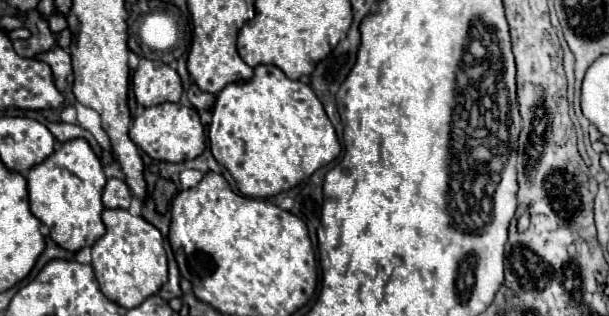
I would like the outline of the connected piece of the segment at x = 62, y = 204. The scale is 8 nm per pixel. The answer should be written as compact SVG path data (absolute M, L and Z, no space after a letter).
M73 138L61 142L49 158L27 172L31 212L49 228L51 240L61 248L77 252L85 246L93 246L93 242L105 234L105 226L101 222L101 192L105 182L107 176L101 160L87 140Z

